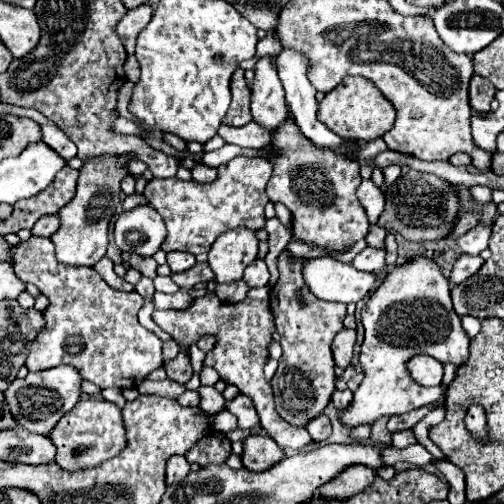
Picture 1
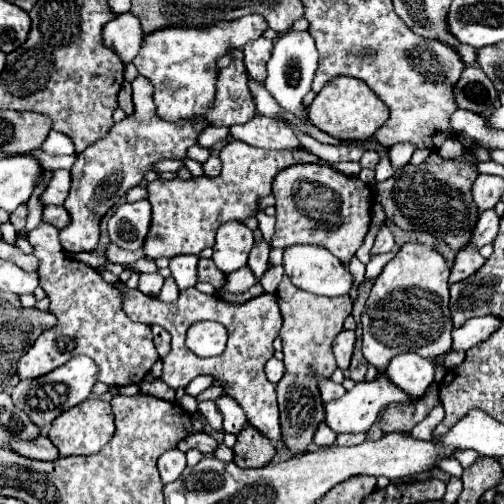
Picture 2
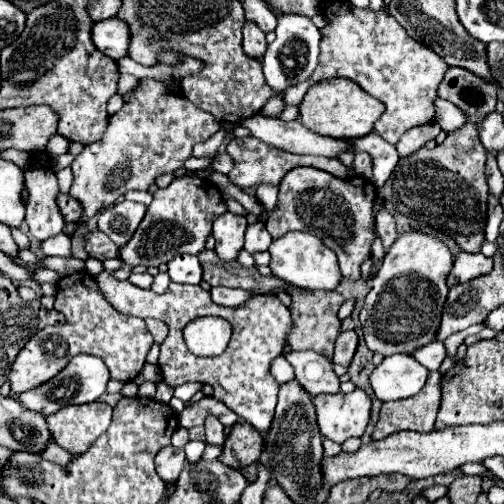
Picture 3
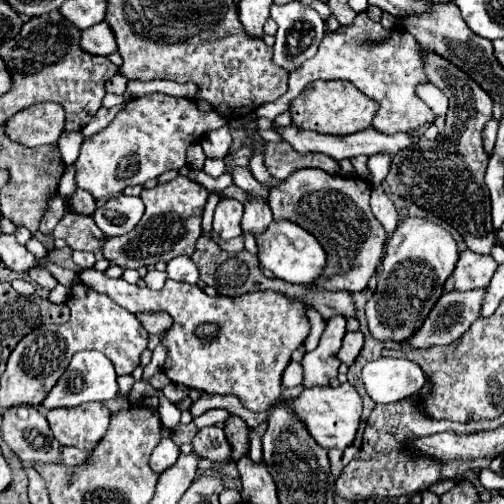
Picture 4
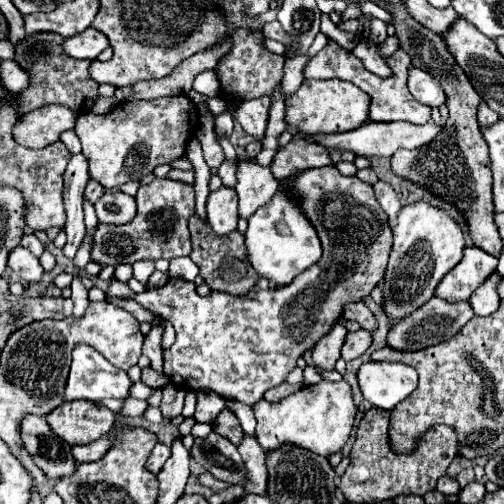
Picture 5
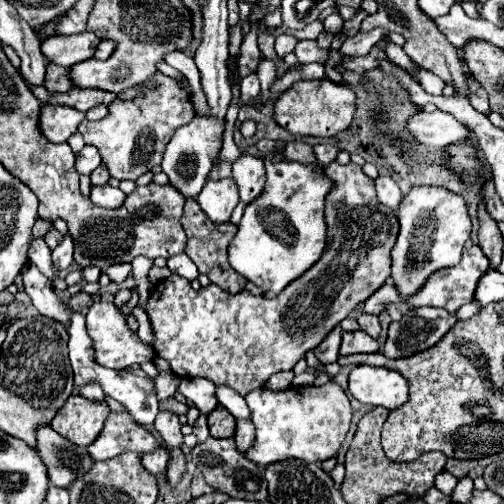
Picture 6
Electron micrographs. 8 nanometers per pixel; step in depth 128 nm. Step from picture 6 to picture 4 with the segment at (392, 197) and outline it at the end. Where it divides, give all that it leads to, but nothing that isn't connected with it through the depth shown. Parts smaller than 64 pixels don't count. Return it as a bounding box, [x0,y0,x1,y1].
[370,186,398,236]

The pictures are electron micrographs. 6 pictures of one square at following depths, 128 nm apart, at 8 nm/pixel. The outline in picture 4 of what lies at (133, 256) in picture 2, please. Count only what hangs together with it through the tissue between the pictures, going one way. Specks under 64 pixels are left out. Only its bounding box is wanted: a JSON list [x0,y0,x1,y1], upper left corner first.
[54,214,104,254]

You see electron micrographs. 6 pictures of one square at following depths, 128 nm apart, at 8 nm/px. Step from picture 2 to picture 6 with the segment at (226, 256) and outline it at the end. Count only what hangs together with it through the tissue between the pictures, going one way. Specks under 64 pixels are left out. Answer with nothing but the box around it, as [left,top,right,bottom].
[196,178,240,224]

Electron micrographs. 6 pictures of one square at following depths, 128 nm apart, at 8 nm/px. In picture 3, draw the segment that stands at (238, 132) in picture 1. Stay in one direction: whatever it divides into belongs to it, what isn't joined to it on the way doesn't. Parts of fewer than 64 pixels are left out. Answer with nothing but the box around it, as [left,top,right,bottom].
[240,114,350,158]

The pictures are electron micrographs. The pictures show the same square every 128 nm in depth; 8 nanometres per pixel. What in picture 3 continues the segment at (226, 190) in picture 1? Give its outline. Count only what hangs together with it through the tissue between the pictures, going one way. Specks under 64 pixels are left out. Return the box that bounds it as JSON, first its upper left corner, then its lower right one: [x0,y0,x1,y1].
[120,136,354,266]

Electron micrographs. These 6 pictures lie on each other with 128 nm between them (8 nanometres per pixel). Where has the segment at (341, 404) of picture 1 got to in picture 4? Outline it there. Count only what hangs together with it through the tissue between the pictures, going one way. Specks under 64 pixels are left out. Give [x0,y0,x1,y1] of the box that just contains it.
[300,316,344,388]

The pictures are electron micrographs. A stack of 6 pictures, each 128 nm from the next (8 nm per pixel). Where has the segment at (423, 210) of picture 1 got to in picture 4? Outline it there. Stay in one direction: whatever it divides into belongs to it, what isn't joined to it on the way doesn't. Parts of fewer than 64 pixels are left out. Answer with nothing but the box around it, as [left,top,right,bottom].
[386,52,496,254]

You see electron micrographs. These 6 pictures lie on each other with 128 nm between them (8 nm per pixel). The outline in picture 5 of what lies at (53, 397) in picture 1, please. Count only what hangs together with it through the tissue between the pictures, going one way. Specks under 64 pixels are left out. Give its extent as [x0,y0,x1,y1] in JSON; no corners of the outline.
[64,346,130,402]

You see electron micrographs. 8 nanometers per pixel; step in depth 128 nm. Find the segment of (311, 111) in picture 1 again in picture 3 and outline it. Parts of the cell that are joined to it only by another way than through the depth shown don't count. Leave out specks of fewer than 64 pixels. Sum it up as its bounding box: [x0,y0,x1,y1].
[262,14,320,94]

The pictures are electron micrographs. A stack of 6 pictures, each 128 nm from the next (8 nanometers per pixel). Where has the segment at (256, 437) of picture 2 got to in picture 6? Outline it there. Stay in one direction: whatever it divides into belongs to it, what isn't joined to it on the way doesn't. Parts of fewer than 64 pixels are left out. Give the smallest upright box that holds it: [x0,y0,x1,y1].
[208,406,236,438]

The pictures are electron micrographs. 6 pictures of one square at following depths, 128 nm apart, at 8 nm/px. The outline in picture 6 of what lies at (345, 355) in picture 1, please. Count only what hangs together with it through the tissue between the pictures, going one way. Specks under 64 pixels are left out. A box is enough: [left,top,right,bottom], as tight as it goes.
[340,330,378,356]

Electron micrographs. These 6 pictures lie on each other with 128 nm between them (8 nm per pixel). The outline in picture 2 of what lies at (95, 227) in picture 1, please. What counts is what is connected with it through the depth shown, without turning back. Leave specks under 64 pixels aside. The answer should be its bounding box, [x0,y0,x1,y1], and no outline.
[60,76,204,254]

